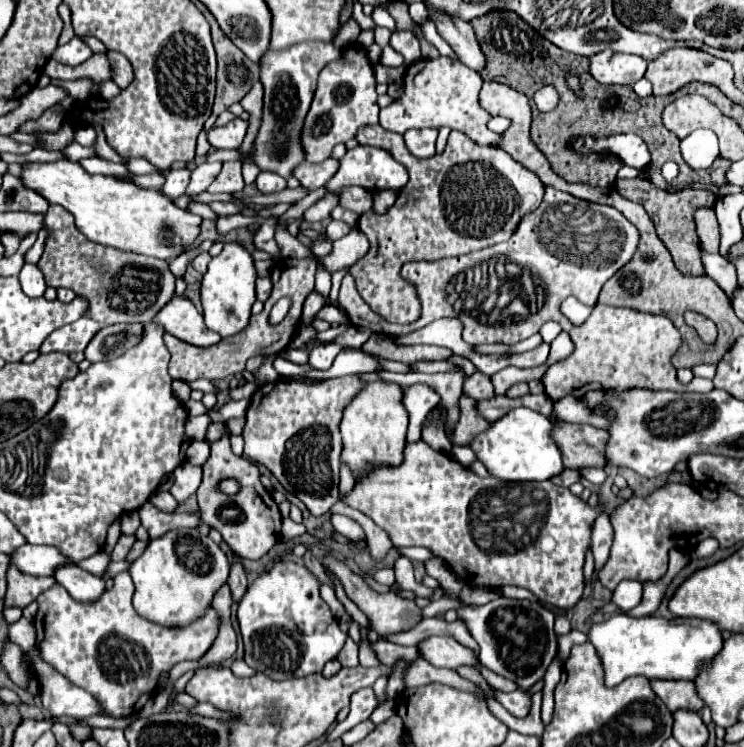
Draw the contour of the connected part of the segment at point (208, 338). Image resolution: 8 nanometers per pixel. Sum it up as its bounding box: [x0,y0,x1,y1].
[152,294,222,346]

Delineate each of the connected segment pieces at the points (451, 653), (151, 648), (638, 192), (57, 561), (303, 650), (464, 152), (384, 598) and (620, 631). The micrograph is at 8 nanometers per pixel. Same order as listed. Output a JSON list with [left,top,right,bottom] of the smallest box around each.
[[418,636,480,670],[34,572,218,718],[616,178,716,276],[12,544,72,576],[236,562,346,680],[350,130,544,322],[322,556,422,638],[588,614,722,688]]

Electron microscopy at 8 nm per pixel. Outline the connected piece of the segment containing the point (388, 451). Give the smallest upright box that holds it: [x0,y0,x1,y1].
[340,382,408,476]

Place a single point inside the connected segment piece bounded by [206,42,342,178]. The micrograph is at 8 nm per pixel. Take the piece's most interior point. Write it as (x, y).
(289, 78)

